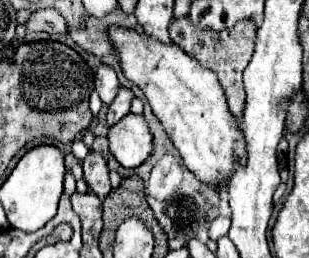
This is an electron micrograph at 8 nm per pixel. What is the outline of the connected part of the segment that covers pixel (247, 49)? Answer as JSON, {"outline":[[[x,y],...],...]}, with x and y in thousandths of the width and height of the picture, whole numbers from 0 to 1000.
{"outline":[[[605,62],[560,70],[553,93],[547,93],[553,155],[566,155],[566,171],[599,186],[605,209],[631,217],[650,256],[663,256],[663,264],[676,264],[702,287],[709,326],[728,349],[741,426],[767,457],[786,450],[786,388],[793,388],[786,271],[812,233],[812,202],[819,202],[819,178],[825,178],[825,132],[832,132],[832,93],[825,93],[819,70],[812,78],[780,78],[754,109],[735,109],[735,116],[715,116],[715,124],[696,124],[683,109],[631,109],[631,93],[618,93],[618,78],[605,78]]]}

